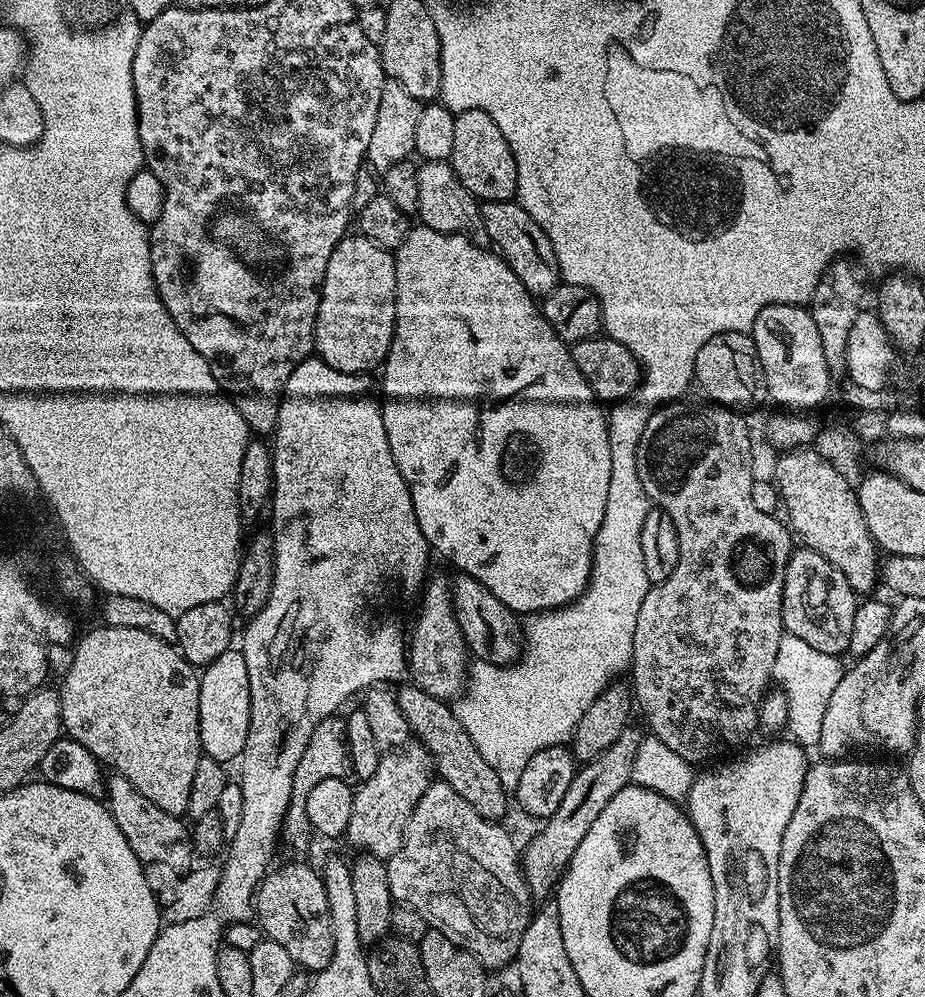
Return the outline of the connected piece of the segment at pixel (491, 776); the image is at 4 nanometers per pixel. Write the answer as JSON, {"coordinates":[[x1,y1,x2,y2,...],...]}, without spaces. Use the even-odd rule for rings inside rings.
{"coordinates":[[411,682,401,683,394,693,415,739,424,745,424,749,431,756,433,769,439,779,446,781,450,788,469,802,482,817,497,822,505,819,508,800,510,804,509,791,502,786,502,780,498,774,479,753,455,711,445,701,426,694,426,690,417,688]]}

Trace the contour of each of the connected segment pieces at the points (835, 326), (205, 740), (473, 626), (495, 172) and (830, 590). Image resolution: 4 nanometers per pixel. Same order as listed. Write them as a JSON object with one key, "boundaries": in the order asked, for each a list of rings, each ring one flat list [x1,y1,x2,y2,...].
{"boundaries":[[[837,258,822,274,810,301,812,317,819,324,822,334,822,354,826,354,828,368,834,374,845,371,846,342,850,342,850,330,854,322,862,316,860,303,864,300,864,276,865,269,855,259]],[[239,647,228,648,199,673,200,746,203,755,221,762,235,761,246,746,250,730,250,678,246,674,246,658]],[[453,575,450,580,452,589,452,609,458,618,458,626,464,635,468,651,476,660,485,660,497,666,511,666,520,659,522,651,522,620,517,613,510,611,482,582,472,576]],[[466,110,456,113,454,122,454,150,451,166,456,177,470,190,477,201,511,200,516,195,518,186,518,170,514,162,514,154,502,138,502,130,498,130,498,122,490,118,482,110]],[[800,546,793,551,782,590,782,622,787,635,802,638,802,642,814,650,822,650,822,654,840,656,848,652,857,605,857,593,842,578,842,570,834,570,822,554,809,548]]]}

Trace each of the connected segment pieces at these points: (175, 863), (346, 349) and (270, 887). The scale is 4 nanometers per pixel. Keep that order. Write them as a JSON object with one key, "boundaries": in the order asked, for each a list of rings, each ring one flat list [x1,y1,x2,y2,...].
{"boundaries":[[[112,774,106,780,106,807,109,814,118,822,118,830,126,838,130,850,145,865,161,864,170,866,176,872,185,873,193,867,194,849,192,834,187,823,179,816,174,816,154,806,150,798,138,794,126,778]],[[345,235,334,246,320,287,314,352,334,370,372,374,388,357,396,321,396,257,365,236]],[[288,864,285,868,273,867,268,875,260,881,260,887,257,888,254,897,254,916,258,921,260,928,263,929,263,935,269,940,278,942,278,946,283,946,286,954,290,954,290,958,296,961,301,969,307,970,309,973,315,974,323,970,326,966,330,966,330,958,334,958,334,926,330,922,330,902,326,898,326,886,324,885,323,875,319,871,316,872,308,864]]]}

